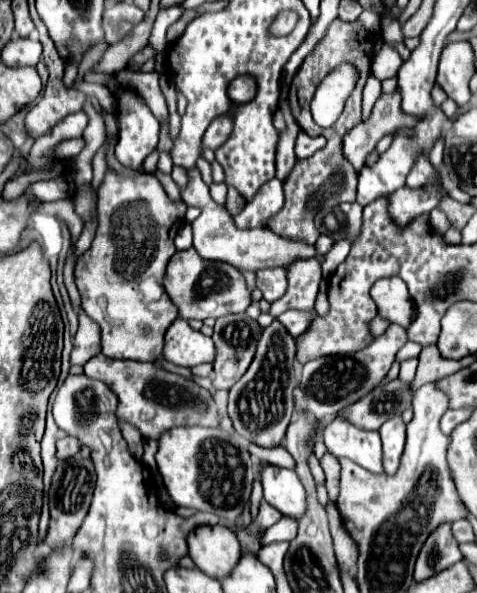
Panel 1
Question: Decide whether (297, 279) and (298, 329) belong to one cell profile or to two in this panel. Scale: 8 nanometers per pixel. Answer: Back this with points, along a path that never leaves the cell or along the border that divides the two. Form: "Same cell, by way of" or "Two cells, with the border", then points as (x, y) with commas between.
Two cells, with the border (278, 318), (284, 311), (300, 310), (301, 312), (309, 313), (309, 316), (311, 316), (311, 322)

